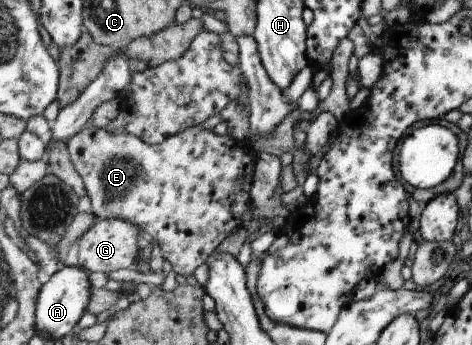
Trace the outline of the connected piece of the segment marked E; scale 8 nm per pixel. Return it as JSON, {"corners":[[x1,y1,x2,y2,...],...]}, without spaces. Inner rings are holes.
{"corners":[[88,125,68,142,67,148,74,167,84,180,92,213,100,220,132,222,149,233,180,279,184,275,193,276,196,268,207,265,210,254,214,254,236,228,242,227,242,218,250,210,257,152,248,140,240,148,232,136,220,136,198,125,154,146,131,133,112,134,105,128]]}

